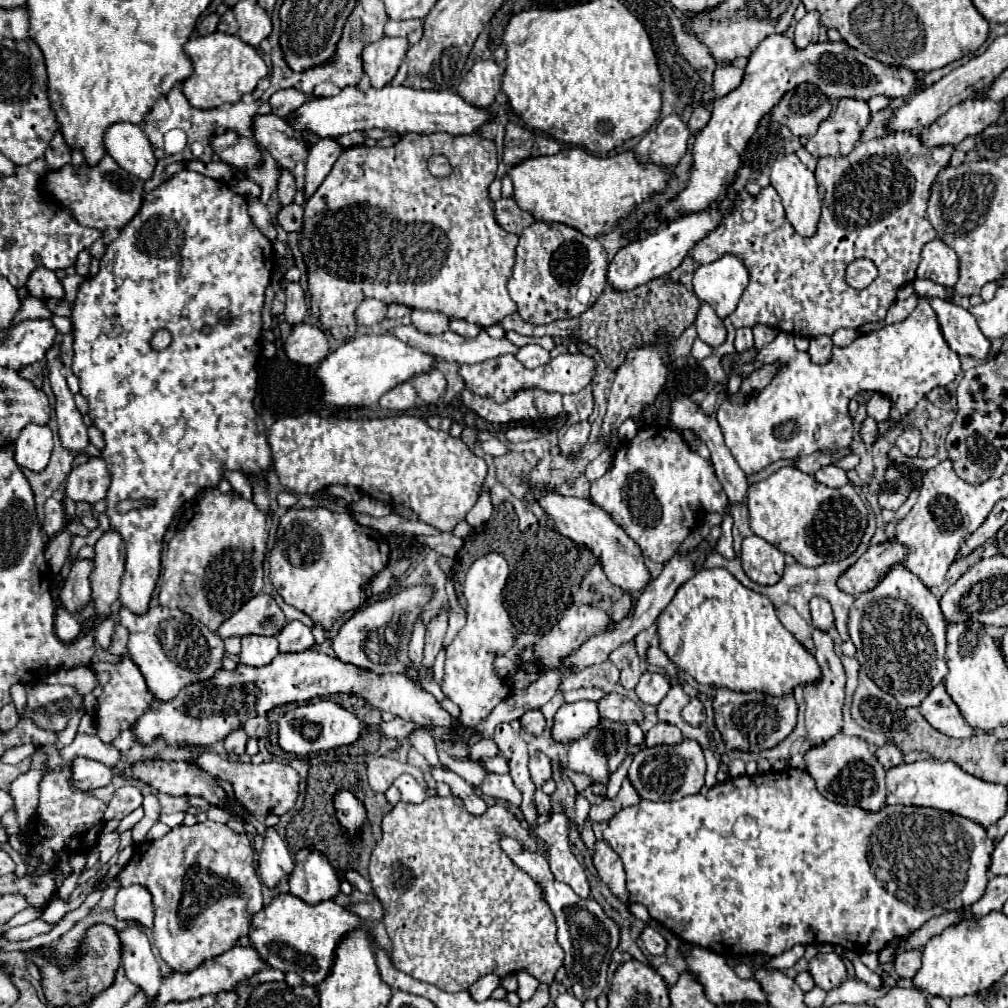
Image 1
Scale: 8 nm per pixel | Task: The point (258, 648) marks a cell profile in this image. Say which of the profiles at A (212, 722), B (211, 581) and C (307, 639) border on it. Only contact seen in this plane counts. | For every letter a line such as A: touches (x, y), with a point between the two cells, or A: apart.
A: touches (257, 666)
B: apart
C: touches (277, 642)

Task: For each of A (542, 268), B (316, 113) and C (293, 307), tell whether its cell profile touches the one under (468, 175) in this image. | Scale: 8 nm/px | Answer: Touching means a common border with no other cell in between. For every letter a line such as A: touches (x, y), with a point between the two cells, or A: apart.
A: touches (510, 276)
B: touches (438, 132)
C: touches (307, 303)

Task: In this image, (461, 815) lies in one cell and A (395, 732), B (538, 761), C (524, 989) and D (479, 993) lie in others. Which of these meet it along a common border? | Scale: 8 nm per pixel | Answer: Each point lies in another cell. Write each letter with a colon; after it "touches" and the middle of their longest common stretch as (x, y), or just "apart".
A: apart
B: apart
C: touches (529, 974)
D: touches (483, 976)

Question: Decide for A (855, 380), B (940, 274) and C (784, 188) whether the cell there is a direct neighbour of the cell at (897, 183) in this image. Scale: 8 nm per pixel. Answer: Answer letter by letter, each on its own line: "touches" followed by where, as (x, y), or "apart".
A: touches (786, 332)
B: touches (919, 255)
C: touches (785, 211)

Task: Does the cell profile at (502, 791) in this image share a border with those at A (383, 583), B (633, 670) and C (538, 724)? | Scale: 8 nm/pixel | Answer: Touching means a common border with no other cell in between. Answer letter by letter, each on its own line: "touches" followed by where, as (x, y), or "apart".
A: apart
B: apart
C: apart

